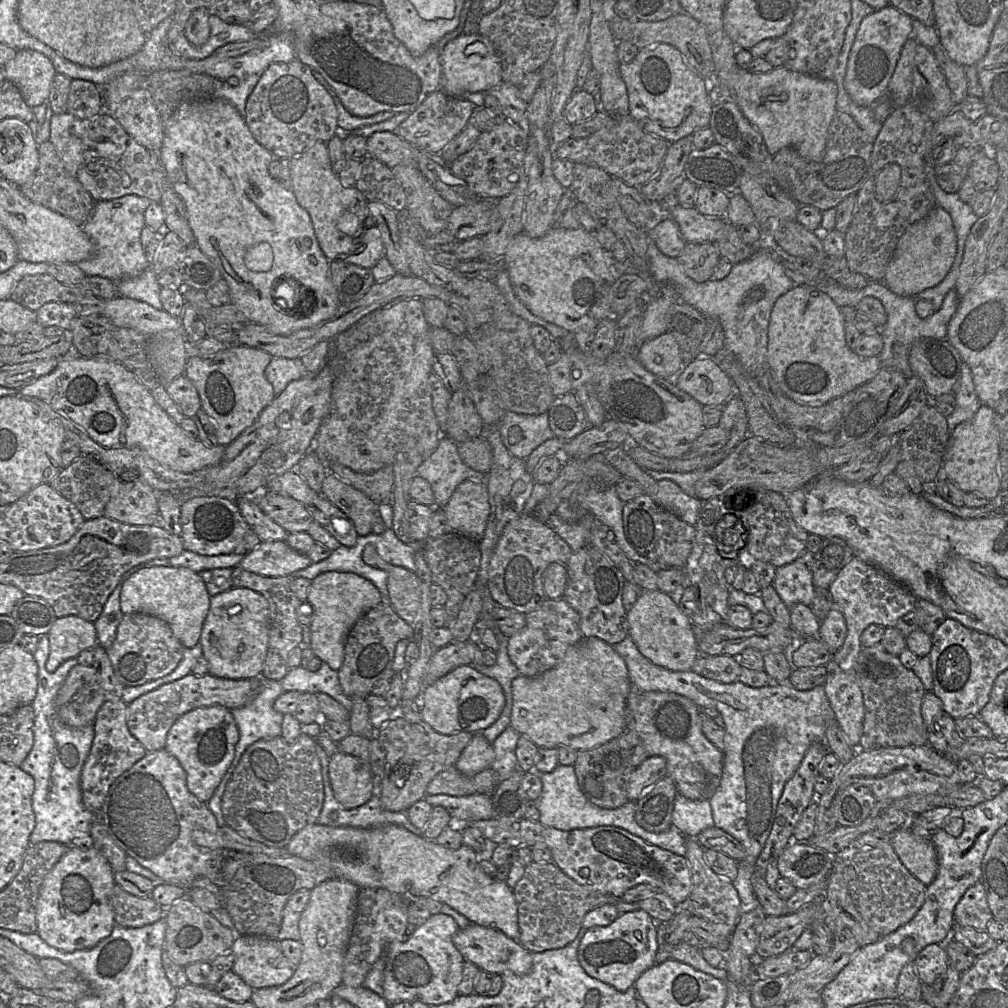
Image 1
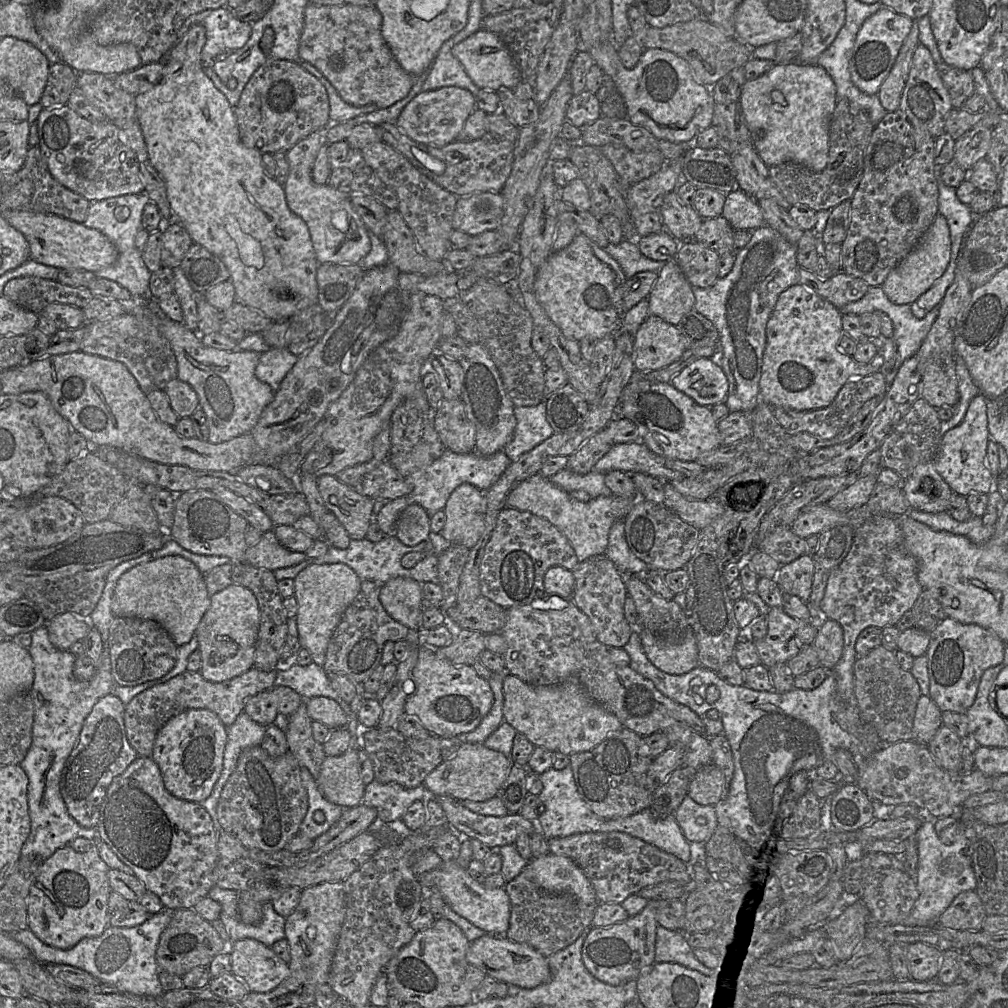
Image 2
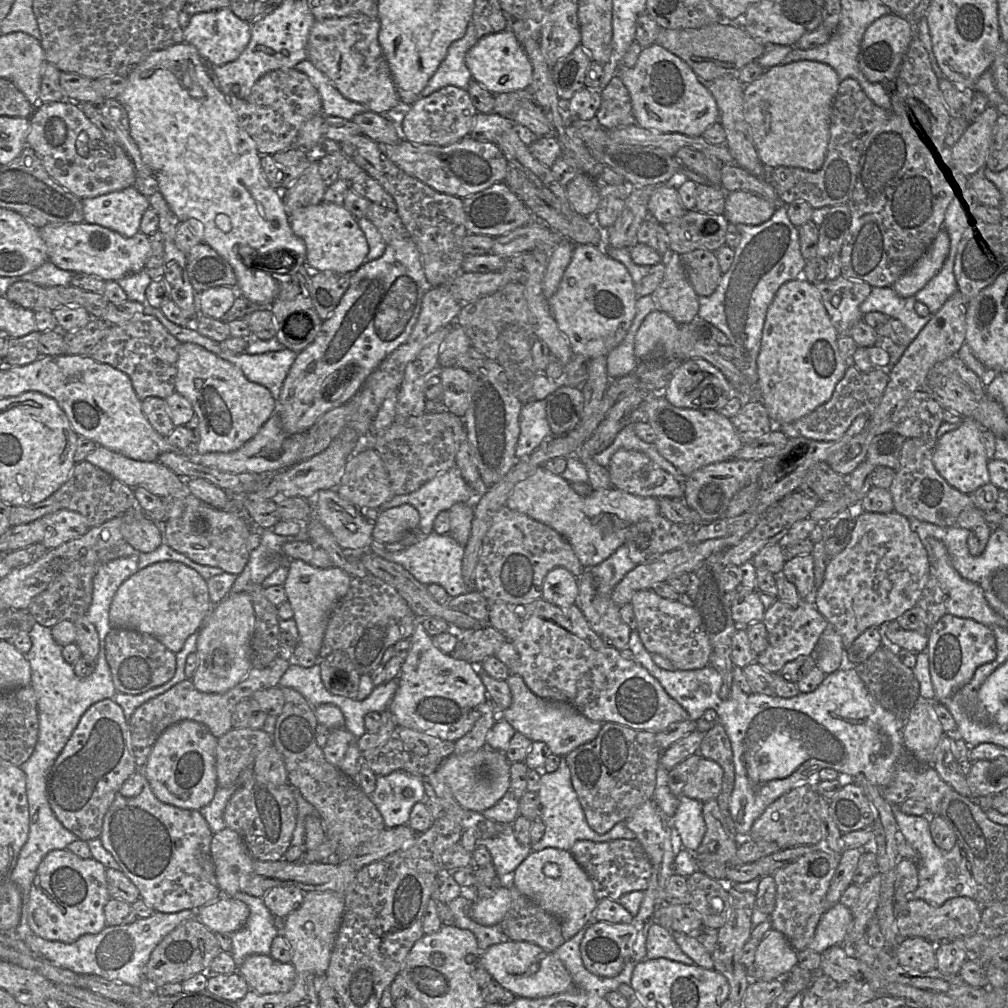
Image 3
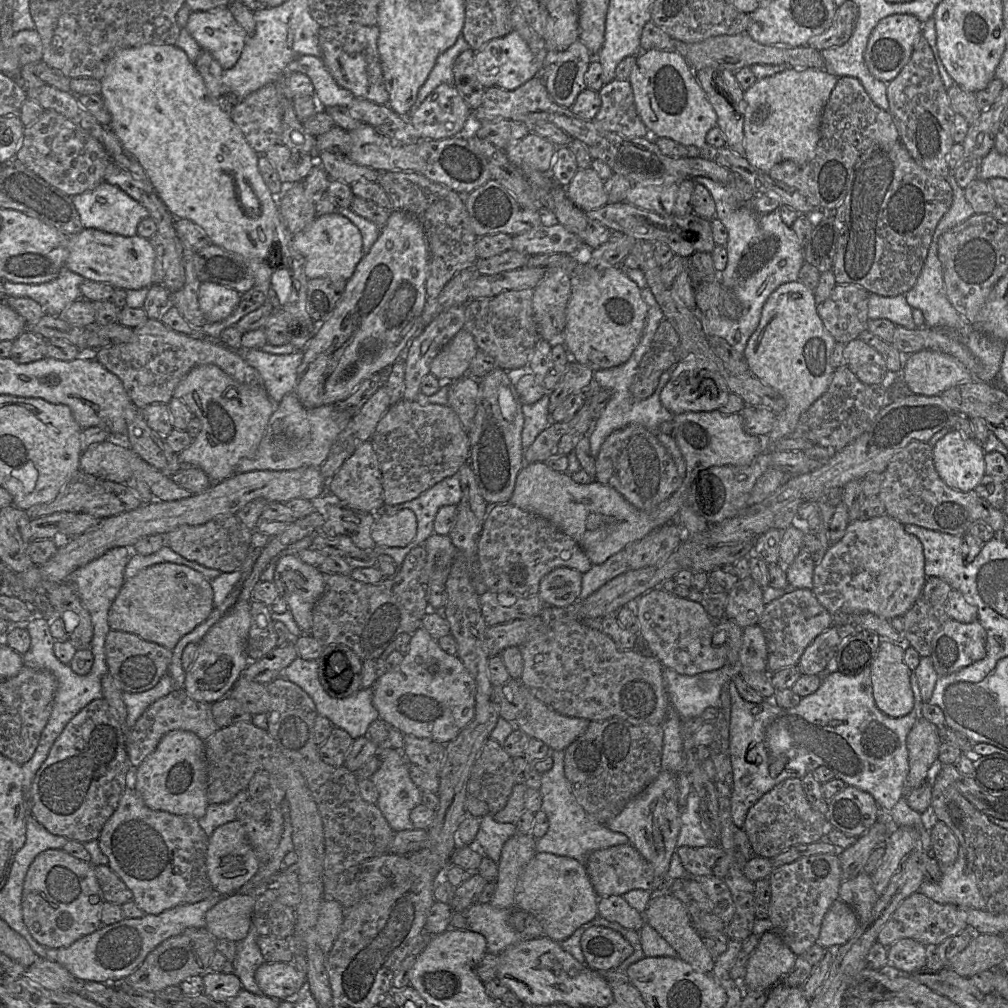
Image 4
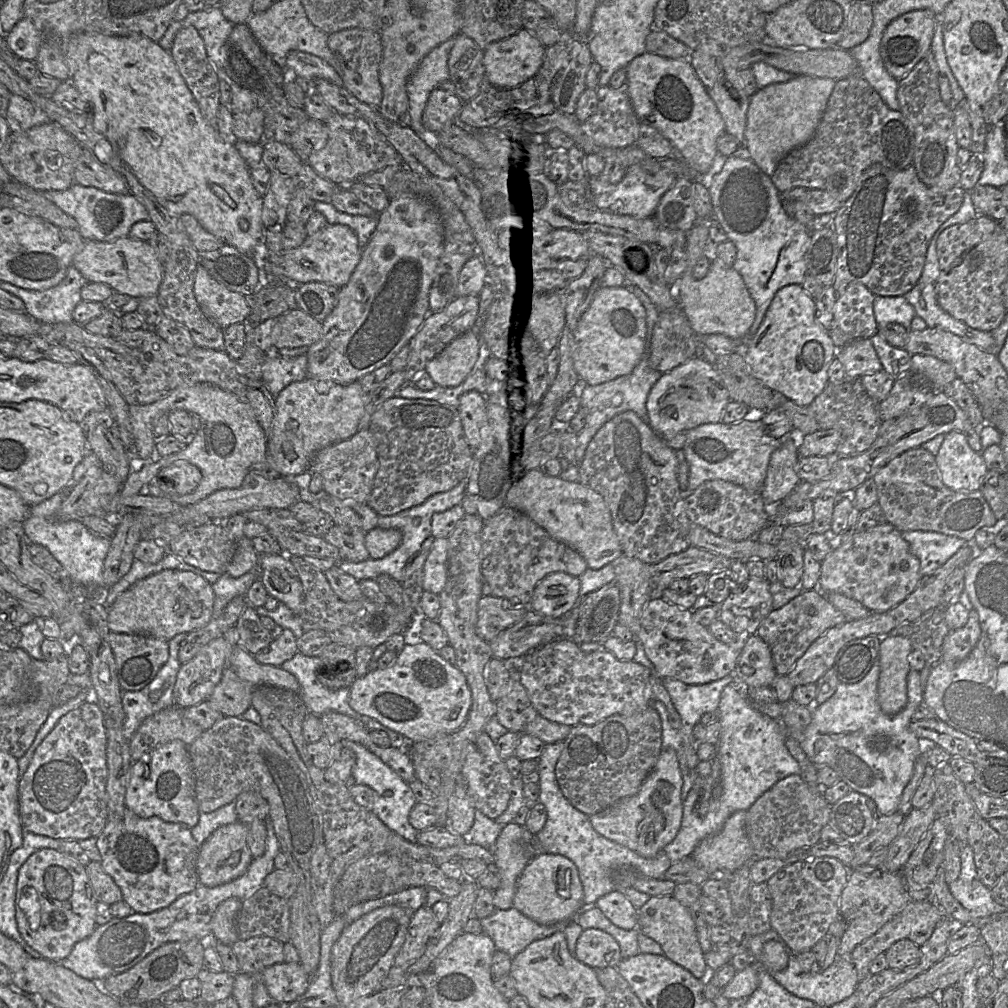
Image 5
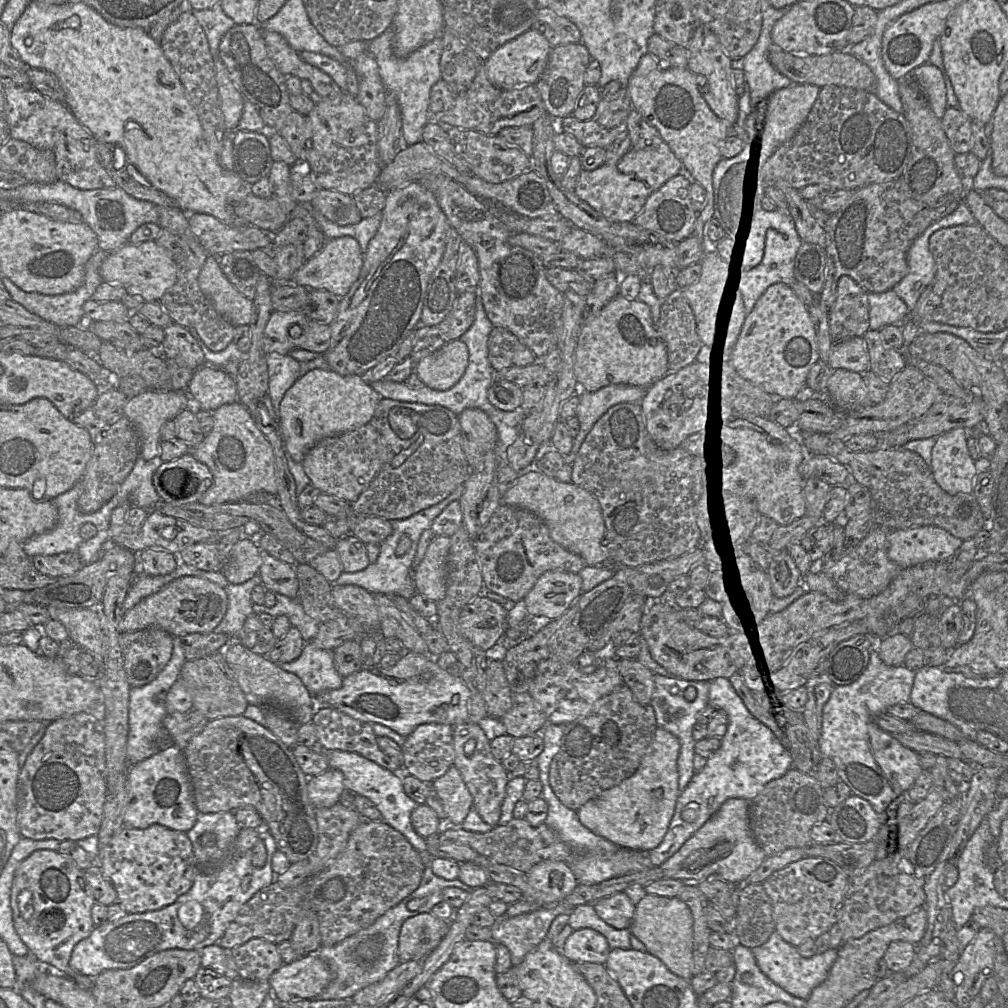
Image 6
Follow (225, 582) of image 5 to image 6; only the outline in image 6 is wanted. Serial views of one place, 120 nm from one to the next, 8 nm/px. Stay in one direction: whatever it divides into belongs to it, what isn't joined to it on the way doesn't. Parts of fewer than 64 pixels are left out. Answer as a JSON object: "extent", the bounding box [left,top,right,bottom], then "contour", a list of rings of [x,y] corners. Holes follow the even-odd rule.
{"extent":[214,574,261,641],"contour":[[[256,574],[242,584],[229,583],[223,588],[228,600],[227,609],[220,623],[214,628],[214,633],[224,633],[230,641],[239,640],[244,622],[254,613],[250,593],[261,583],[261,577]]]}

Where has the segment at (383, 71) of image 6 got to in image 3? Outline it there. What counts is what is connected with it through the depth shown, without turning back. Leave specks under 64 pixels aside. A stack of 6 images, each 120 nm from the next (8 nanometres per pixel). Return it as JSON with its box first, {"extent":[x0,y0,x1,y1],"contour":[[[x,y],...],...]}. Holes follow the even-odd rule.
{"extent":[421,21,477,97],"contour":[[[470,21],[465,35],[449,46],[446,57],[421,92],[421,97],[427,97],[447,86],[467,90],[472,76],[466,65],[465,57],[477,40],[475,26]]]}

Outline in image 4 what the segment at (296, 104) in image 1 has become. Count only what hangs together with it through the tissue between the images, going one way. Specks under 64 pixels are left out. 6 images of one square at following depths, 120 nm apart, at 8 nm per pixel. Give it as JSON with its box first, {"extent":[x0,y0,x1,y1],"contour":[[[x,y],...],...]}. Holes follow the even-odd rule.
{"extent":[231,72,314,155],"contour":[[[291,72],[249,94],[232,110],[231,118],[240,128],[252,149],[263,155],[272,146],[282,144],[283,99],[294,100],[300,96],[314,97],[314,94],[313,83],[307,75]]]}

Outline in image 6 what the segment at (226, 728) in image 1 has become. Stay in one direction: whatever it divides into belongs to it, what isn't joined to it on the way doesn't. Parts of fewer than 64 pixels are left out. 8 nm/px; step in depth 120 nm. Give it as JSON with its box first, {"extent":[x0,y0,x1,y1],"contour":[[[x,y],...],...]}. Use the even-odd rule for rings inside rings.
{"extent":[123,745,197,833],"contour":[[[171,745],[159,753],[130,766],[126,775],[126,801],[123,827],[146,829],[160,824],[171,830],[186,833],[196,821],[197,810],[182,750]]]}

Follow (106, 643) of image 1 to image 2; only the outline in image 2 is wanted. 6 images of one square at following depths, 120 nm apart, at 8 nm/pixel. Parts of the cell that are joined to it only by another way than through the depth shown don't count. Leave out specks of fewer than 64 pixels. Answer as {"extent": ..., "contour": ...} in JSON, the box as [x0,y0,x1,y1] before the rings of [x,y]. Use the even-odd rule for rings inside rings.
{"extent":[88,553,152,651],"contour":[[[145,553],[138,558],[120,563],[108,573],[102,595],[88,619],[92,627],[100,633],[102,651],[105,643],[108,643],[110,627],[115,618],[111,610],[111,604],[114,589],[118,580],[130,569],[147,563],[146,561],[150,558],[152,558],[151,553]]]}

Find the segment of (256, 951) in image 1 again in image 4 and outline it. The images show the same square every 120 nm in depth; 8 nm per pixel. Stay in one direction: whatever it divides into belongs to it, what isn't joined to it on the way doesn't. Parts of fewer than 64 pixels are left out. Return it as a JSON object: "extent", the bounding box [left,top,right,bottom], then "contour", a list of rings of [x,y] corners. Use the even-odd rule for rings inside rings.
{"extent":[254,962,307,1003],"contour":[[[264,962],[257,968],[254,978],[263,995],[291,1003],[296,1003],[295,996],[307,981],[292,963],[284,962]]]}

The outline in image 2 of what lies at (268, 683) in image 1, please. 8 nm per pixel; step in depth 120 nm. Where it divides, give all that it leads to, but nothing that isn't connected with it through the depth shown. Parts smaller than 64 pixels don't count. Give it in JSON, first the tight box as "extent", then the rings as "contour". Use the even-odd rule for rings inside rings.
{"extent":[213,712,266,789],"contour":[[[242,712],[235,722],[227,728],[227,742],[224,751],[223,766],[224,771],[221,772],[213,789],[222,789],[227,779],[230,777],[235,765],[237,764],[240,754],[247,748],[258,746],[262,743],[266,732],[266,727],[254,722],[246,713]]]}

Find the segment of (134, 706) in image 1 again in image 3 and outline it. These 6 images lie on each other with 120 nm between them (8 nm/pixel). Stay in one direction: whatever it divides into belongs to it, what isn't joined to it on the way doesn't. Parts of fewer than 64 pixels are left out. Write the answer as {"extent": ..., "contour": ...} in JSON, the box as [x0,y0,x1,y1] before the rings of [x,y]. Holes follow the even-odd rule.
{"extent":[128,656,290,768],"contour":[[[280,656],[264,668],[252,667],[248,674],[232,689],[225,693],[203,693],[198,691],[191,679],[185,679],[165,693],[150,699],[139,706],[128,720],[130,731],[130,752],[138,768],[143,768],[158,737],[171,725],[183,720],[192,720],[206,725],[213,736],[221,737],[233,729],[231,724],[235,706],[259,690],[279,685],[282,675],[288,670],[290,662]]]}

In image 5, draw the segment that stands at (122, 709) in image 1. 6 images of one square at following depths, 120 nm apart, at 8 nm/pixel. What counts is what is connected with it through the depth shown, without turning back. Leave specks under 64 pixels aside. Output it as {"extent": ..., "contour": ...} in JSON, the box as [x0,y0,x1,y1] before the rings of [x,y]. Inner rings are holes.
{"extent":[19,702,108,840],"contour":[[[85,702],[64,715],[37,747],[19,780],[24,831],[59,840],[97,838],[108,822],[107,730],[97,703]]]}

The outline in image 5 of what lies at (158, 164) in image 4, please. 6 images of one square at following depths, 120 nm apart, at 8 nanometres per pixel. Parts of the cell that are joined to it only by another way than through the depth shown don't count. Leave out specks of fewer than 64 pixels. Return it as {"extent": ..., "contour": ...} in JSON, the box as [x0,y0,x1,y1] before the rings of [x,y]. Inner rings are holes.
{"extent":[62,32,265,254],"contour":[[[82,32],[73,34],[63,40],[62,52],[69,69],[69,81],[91,105],[94,129],[111,142],[112,146],[118,148],[118,153],[126,167],[172,216],[178,218],[183,214],[194,216],[208,232],[220,238],[225,244],[232,245],[246,254],[252,254],[253,249],[258,243],[265,242],[262,222],[263,197],[258,194],[252,184],[251,170],[235,146],[225,142],[221,138],[219,131],[212,127],[203,117],[198,103],[180,74],[170,51],[166,51],[158,42],[140,34],[108,36],[100,33]]]}

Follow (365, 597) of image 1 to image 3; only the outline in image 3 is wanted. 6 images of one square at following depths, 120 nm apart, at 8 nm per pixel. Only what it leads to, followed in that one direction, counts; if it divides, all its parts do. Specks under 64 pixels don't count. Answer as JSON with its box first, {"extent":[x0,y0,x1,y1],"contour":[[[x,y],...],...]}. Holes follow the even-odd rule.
{"extent":[283,560,351,654],"contour":[[[291,560],[288,565],[288,576],[283,585],[287,602],[291,605],[298,631],[299,642],[319,654],[328,618],[336,604],[349,589],[351,576],[341,568],[317,568],[302,560]]]}

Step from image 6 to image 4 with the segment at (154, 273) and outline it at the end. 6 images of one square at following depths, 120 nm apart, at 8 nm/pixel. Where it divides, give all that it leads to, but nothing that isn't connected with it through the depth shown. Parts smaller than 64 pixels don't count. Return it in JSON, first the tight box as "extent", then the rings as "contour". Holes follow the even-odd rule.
{"extent":[65,228,155,290],"contour":[[[84,228],[70,236],[69,254],[65,267],[96,282],[111,284],[114,288],[139,290],[153,285],[155,250],[150,239],[139,234],[132,237],[111,234],[94,228]]]}

